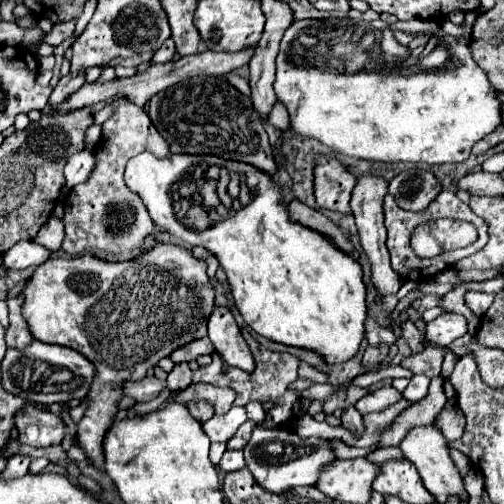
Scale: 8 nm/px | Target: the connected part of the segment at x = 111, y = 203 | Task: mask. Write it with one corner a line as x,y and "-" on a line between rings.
126,98
114,100
114,116
102,124
102,140
96,146
98,166
88,182
72,188
70,196
64,200
64,244
62,248
68,254
82,252
102,252
118,256
124,250
140,252
144,238
154,234
154,222
144,208
142,200
128,190
124,182
124,166
130,158
140,152
152,152
158,158
168,156
168,144
152,126
148,114
143,108
132,104

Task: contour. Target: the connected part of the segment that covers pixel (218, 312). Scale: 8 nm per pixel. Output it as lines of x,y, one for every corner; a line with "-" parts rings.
216,308
210,316
210,322
208,322
208,338
212,340
216,352
234,368
242,368
244,372
252,372
254,370
254,358
252,358
252,352
246,344
246,340
242,338
240,334
240,328
232,316
232,312
228,308

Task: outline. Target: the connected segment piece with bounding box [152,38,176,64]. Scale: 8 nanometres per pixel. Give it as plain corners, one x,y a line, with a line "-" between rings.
168,38
168,40
162,44
162,48
154,54
152,62
156,62
156,64
164,64
164,62
170,62
170,60
174,60
174,58
176,58
176,50
174,50
172,40

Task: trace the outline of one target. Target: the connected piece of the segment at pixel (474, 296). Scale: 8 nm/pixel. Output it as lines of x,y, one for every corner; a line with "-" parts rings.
468,290
464,294
466,306
476,314
476,316
484,316
484,312
492,306
494,302
494,294
486,294
486,292
476,292
476,290

